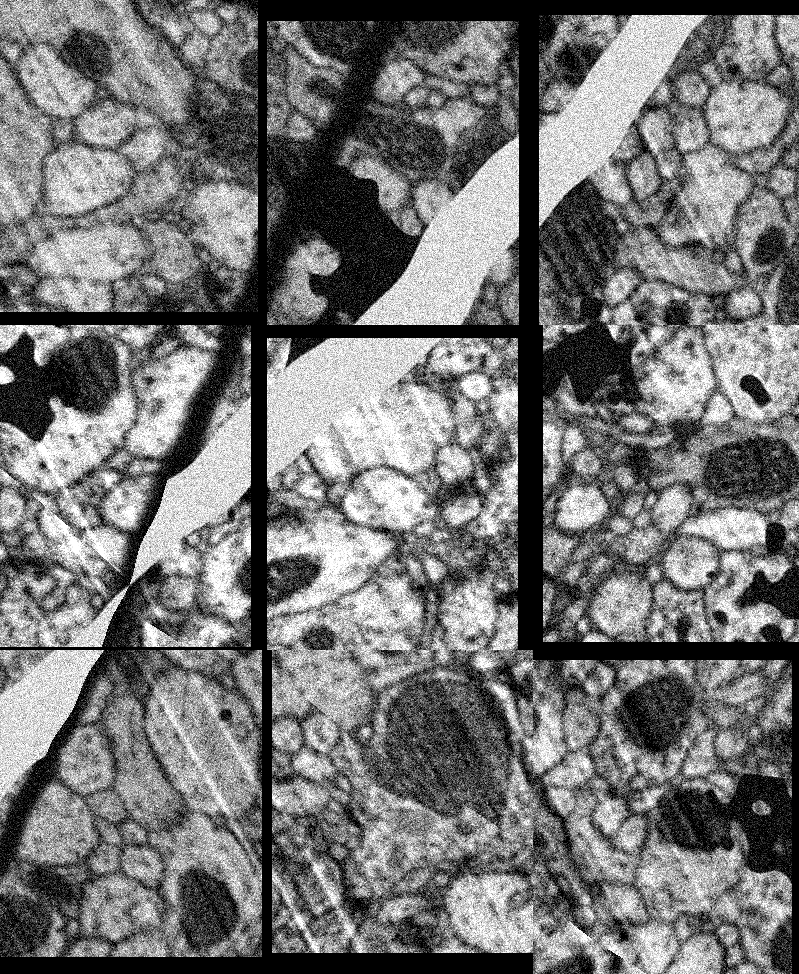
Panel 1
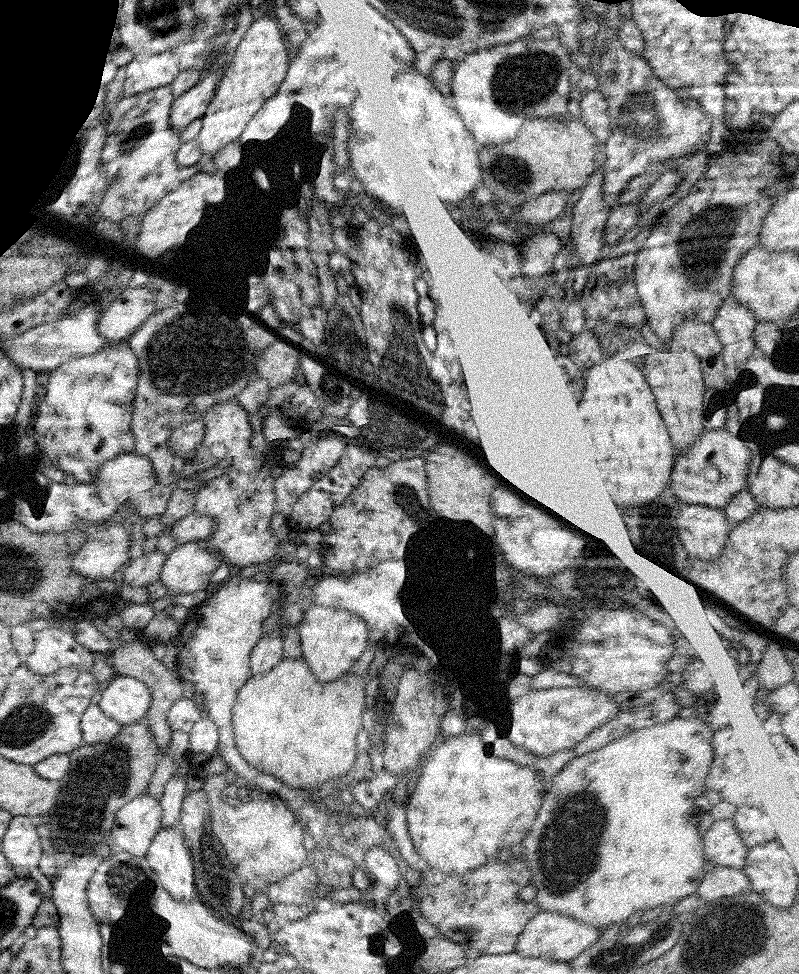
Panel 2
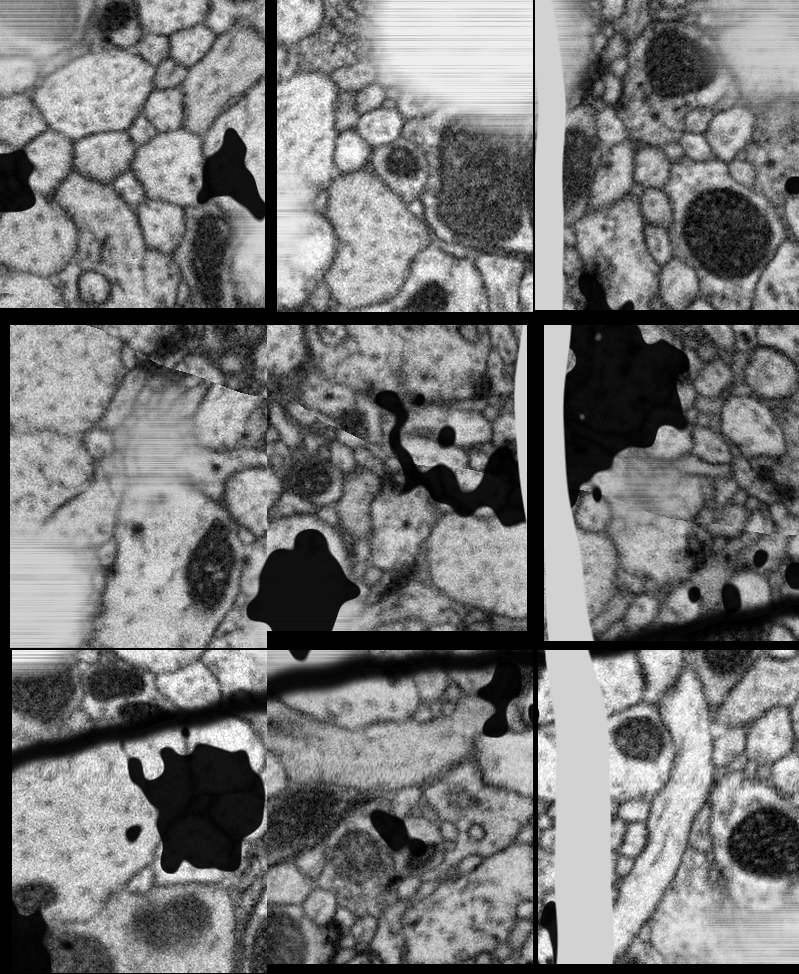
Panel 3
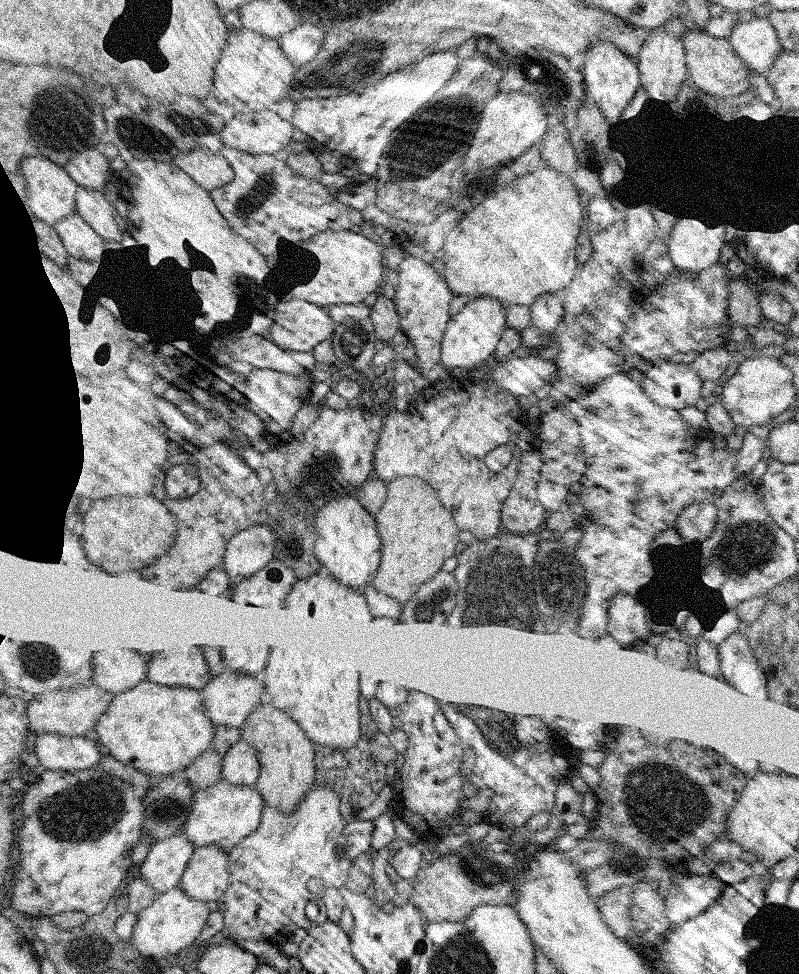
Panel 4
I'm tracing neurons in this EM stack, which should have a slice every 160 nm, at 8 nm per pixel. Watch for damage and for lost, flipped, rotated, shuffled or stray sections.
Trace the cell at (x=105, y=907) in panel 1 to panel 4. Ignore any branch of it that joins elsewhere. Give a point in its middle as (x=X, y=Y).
(x=224, y=815)

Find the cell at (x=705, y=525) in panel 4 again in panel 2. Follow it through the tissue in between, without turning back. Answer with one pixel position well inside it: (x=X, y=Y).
(x=227, y=440)

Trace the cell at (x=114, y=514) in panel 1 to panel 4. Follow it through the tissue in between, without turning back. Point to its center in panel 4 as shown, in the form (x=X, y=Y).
(x=300, y=324)

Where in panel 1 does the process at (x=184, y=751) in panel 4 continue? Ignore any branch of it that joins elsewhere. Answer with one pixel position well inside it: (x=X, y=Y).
(x=40, y=822)

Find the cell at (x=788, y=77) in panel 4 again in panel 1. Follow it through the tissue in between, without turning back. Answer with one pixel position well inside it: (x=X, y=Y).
(x=641, y=172)

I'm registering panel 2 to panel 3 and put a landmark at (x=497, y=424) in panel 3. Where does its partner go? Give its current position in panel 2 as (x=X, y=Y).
(x=296, y=573)

